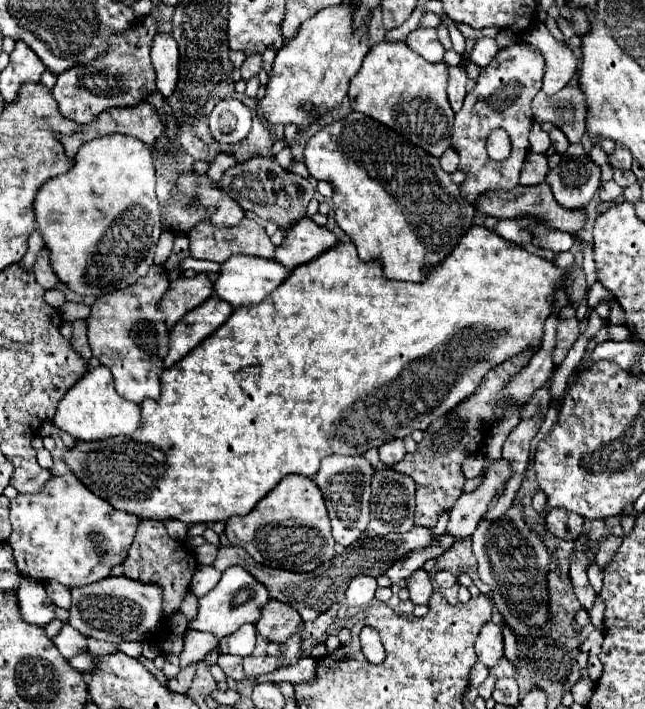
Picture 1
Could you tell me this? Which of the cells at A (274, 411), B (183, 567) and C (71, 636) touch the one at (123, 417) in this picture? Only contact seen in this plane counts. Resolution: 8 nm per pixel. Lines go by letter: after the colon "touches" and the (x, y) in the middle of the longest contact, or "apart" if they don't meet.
A: touches (118, 434)
B: apart
C: apart

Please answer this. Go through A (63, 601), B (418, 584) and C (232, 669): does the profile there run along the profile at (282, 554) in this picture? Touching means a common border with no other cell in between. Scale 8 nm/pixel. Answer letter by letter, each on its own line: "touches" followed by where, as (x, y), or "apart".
A: apart
B: apart
C: apart

